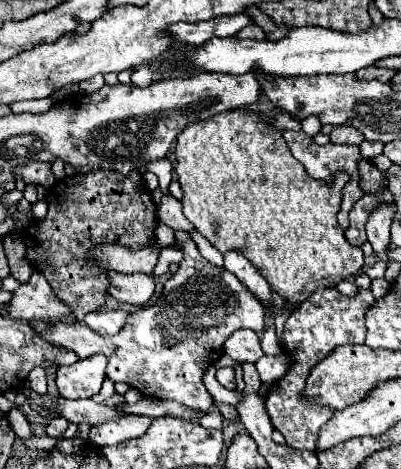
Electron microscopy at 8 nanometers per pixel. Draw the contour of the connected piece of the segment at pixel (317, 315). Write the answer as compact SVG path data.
M326 287L316 289L306 301L298 303L292 317L288 317L280 339L280 347L286 355L290 355L292 365L286 371L286 375L280 377L280 381L270 385L266 395L266 411L272 419L274 429L278 429L284 435L286 445L290 445L292 449L314 451L320 427L334 415L334 409L318 405L316 401L304 395L304 385L312 367L318 365L324 357L328 357L338 345L364 343L364 315L372 307L372 303L374 295L370 289L360 289L354 297L348 297L336 291L334 287Z

